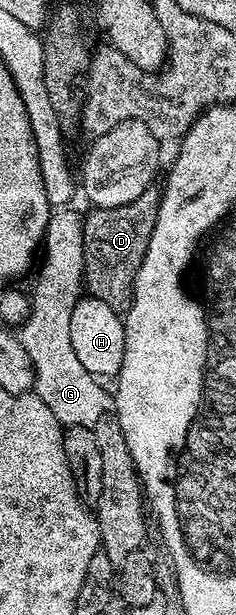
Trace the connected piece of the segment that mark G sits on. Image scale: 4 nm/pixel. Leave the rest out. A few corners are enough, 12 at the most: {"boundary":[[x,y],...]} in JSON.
{"boundary":[[52,209],[18,327],[34,393],[63,427],[95,427],[113,394],[73,352],[83,220]]}

